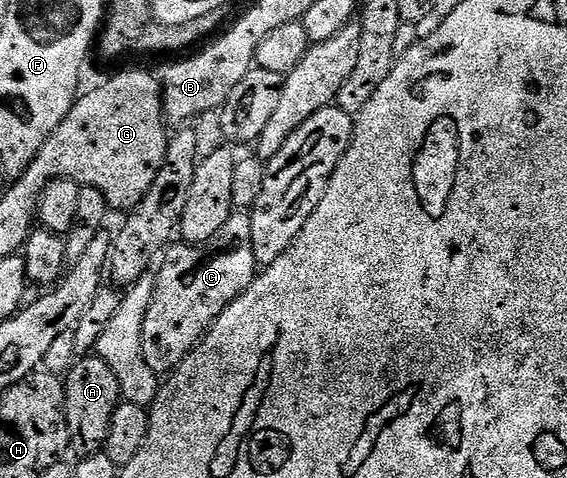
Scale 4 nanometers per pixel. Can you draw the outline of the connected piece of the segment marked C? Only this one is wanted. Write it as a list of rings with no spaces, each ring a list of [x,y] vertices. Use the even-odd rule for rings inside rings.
[[[234,211],[223,230],[206,244],[174,243],[164,253],[164,260],[165,265],[156,269],[157,281],[145,304],[139,335],[147,366],[158,374],[172,374],[201,343],[225,307],[243,295],[259,274],[255,246],[251,246],[250,213]]]

